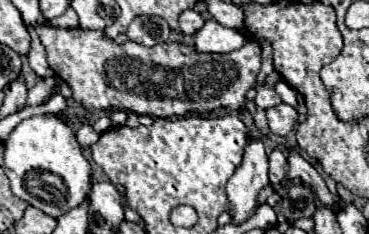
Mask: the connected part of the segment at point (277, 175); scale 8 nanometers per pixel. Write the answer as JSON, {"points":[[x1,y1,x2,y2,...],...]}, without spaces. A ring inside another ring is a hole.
{"points":[[274,149,272,153,268,156,269,171,268,177,269,182,272,185,278,185,286,179,286,173,288,173,288,161,286,157,282,155,282,151]]}

